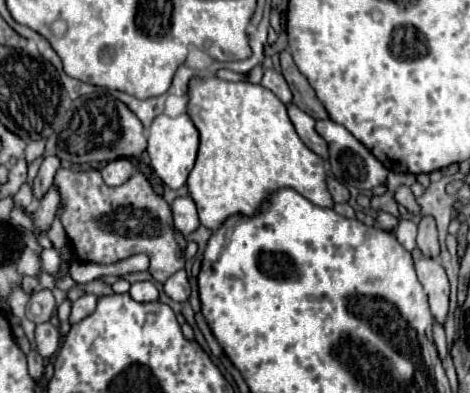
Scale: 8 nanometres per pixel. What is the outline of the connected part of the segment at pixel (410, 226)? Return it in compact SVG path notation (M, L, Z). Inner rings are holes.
M400 221L396 229L396 239L406 251L416 249L416 223L414 221Z

